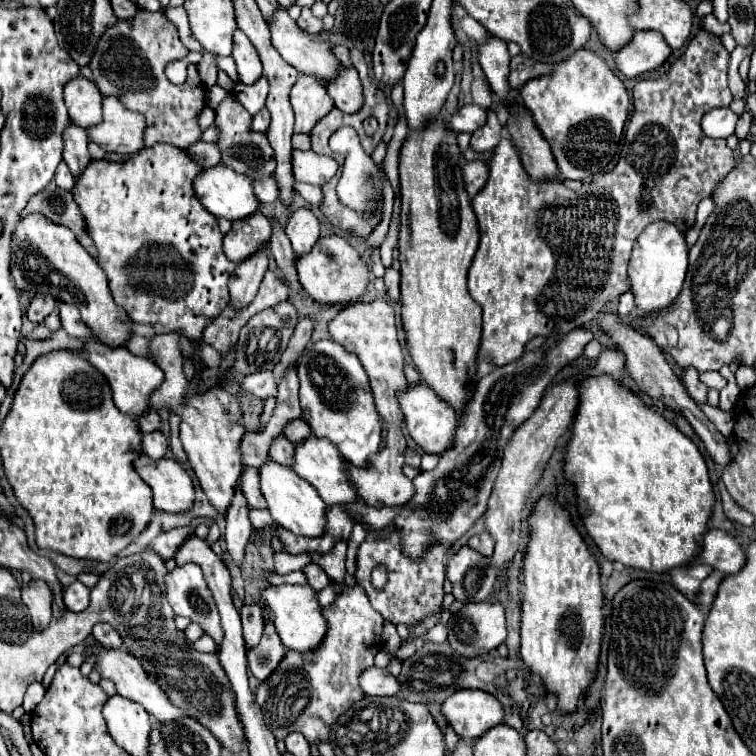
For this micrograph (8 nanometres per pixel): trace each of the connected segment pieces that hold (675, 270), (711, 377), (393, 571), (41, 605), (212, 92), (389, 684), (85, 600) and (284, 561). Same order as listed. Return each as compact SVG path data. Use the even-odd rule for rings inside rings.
M666 221L650 223L638 237L628 263L628 281L630 291L634 293L636 307L646 313L668 307L682 291L686 267L688 267L688 247L684 235L672 223Z
M702 373L700 381L708 387L714 387L714 389L722 389L726 385L726 379L720 373Z
M398 529L392 531L392 535L388 539L376 539L376 537L370 535L370 537L366 537L366 541L358 549L356 579L366 589L372 607L378 613L382 613L384 619L394 621L396 625L398 623L416 625L422 619L430 617L434 613L436 605L440 607L440 603L442 603L442 595L444 595L442 585L444 585L444 579L446 579L446 571L444 571L446 551L448 551L448 547L436 543L436 545L432 545L428 549L426 559L414 561L414 559L402 555L402 549L400 549L400 531ZM378 565L384 565L388 569L388 581L382 587L382 591L376 591L372 587L372 583L370 583L372 569L378 567Z
M32 579L30 583L22 585L22 601L32 615L34 629L46 627L46 623L52 619L52 599L54 593L42 579Z
M220 85L210 87L210 89L208 89L208 107L210 107L210 109L216 109L218 103L222 103L222 99L226 99L226 97L228 97L228 93L226 93Z
M372 667L370 671L364 671L360 683L362 683L362 689L364 689L366 695L390 697L390 695L400 693L400 683L388 669Z
M74 581L72 585L66 587L64 605L70 607L70 611L84 611L88 603L90 603L90 589L84 583Z
M274 553L274 571L278 575L286 575L290 571L300 571L302 567L306 567L308 563L312 563L310 555L300 553L300 555L288 555L288 553Z

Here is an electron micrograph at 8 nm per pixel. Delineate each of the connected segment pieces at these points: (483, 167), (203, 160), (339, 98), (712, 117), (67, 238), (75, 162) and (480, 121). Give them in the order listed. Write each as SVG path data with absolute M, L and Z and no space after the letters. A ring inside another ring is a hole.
M470 161L470 163L464 163L462 167L464 171L464 183L466 183L466 191L470 197L474 197L486 183L488 179L488 163L484 161Z
M198 141L198 143L194 143L194 147L188 147L186 151L202 167L214 167L214 165L220 165L222 163L222 153L220 153L220 149L218 149L216 143Z
M346 69L342 71L342 83L332 83L328 89L328 95L334 99L336 107L344 113L358 113L364 105L364 95L362 95L362 83L358 79L356 69Z
M718 107L718 109L712 109L708 111L704 117L702 117L702 131L708 135L708 137L716 137L716 139L726 139L734 133L734 127L736 127L736 121L738 121L738 115L728 109L728 107Z
M28 215L18 221L12 237L12 279L16 287L32 295L54 295L54 299L72 303L80 309L82 321L92 329L92 335L116 349L132 337L132 319L118 307L106 287L106 275L98 269L96 259L78 243L68 227L50 223L44 215Z
M70 125L64 131L66 147L64 147L64 161L68 163L74 179L82 175L86 163L90 163L90 153L88 153L88 133L86 129L78 125Z
M470 103L450 117L450 125L452 129L456 129L456 133L464 133L464 131L472 133L486 123L486 115L488 115L488 109L482 109L476 103Z

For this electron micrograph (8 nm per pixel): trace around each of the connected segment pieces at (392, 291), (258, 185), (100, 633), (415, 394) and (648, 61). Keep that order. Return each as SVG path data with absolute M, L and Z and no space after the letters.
M388 267L388 269L386 269L386 275L384 275L384 283L386 283L388 297L390 297L392 301L398 301L398 299L400 299L400 271Z
M264 177L254 181L254 193L260 199L260 203L272 203L278 199L278 185L274 177Z
M96 623L94 629L92 629L92 635L102 645L108 645L108 647L114 647L114 649L122 645L122 637L118 635L118 631L110 623Z
M418 383L414 387L408 387L406 391L400 391L398 401L400 401L400 407L406 417L408 433L416 441L418 447L422 447L426 453L442 455L444 451L448 451L450 447L456 445L458 415L454 411L454 407L448 403L442 403L442 399L438 395L434 395L434 391L426 383Z
M636 31L632 43L614 53L614 61L618 69L632 79L646 71L658 69L670 57L670 53L670 45L656 31Z

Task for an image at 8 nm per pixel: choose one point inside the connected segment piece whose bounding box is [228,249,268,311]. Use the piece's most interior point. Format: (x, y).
(244, 285)

